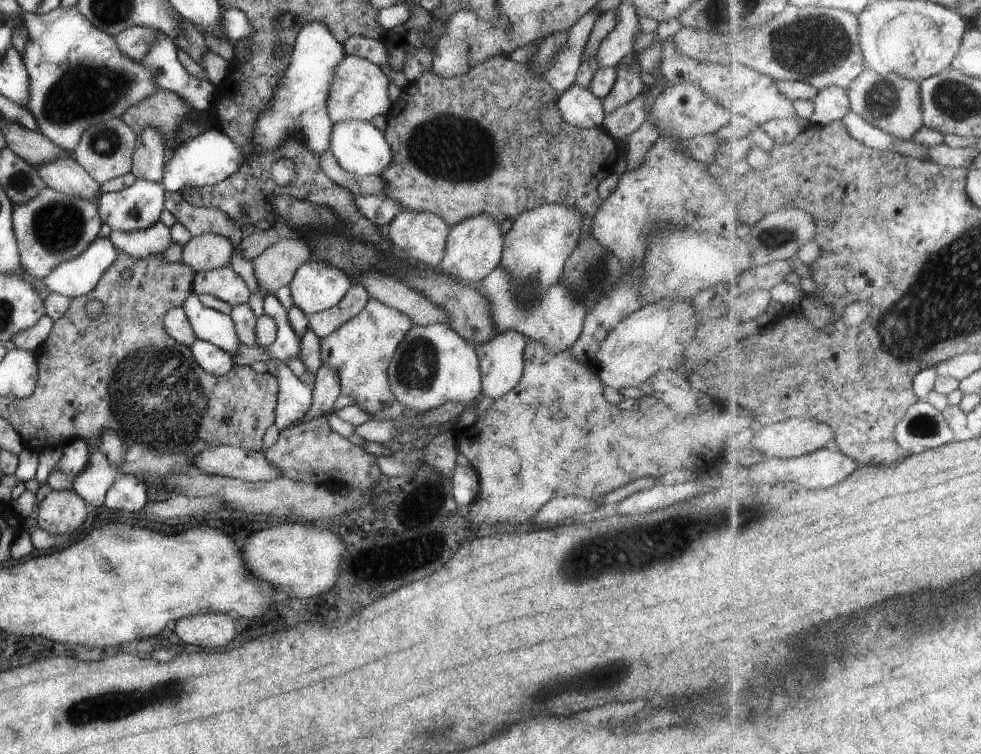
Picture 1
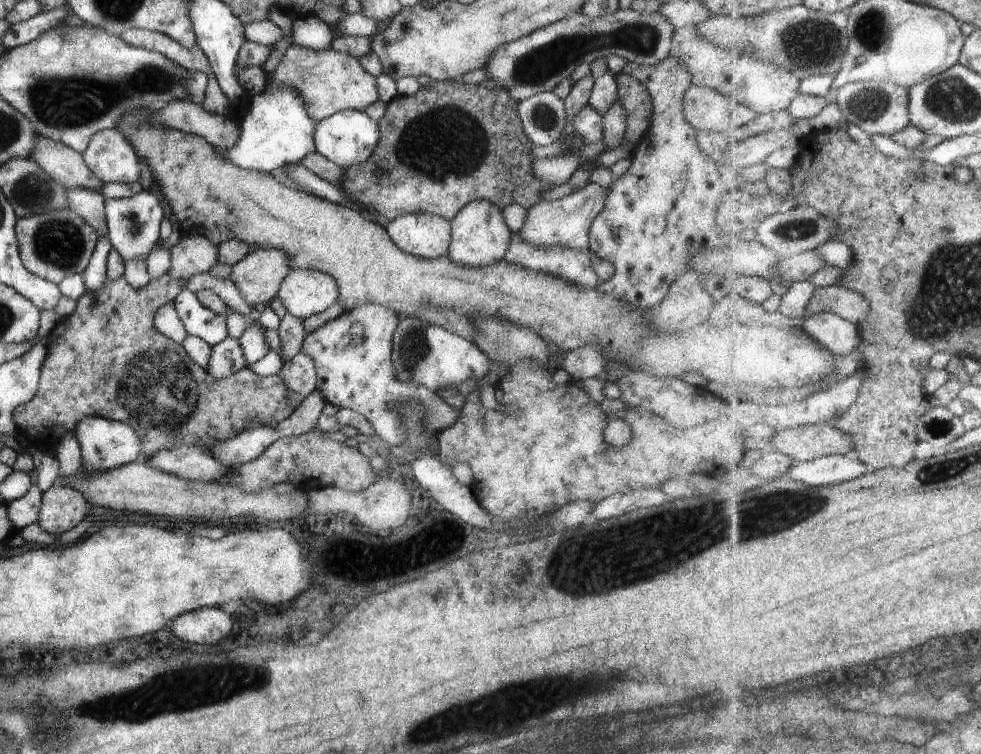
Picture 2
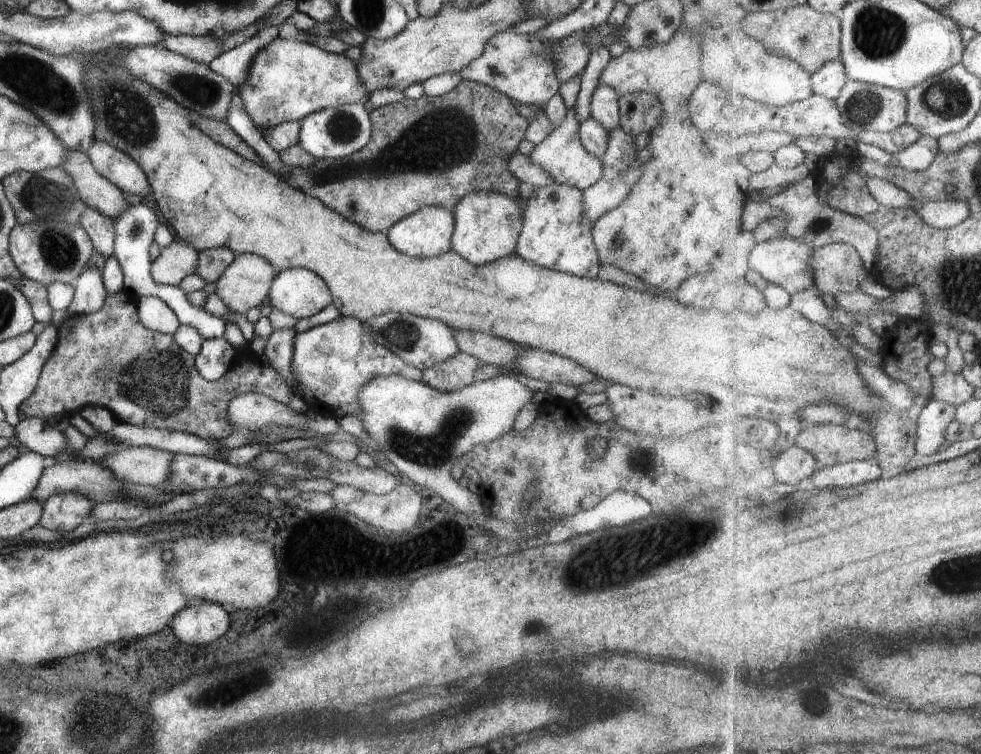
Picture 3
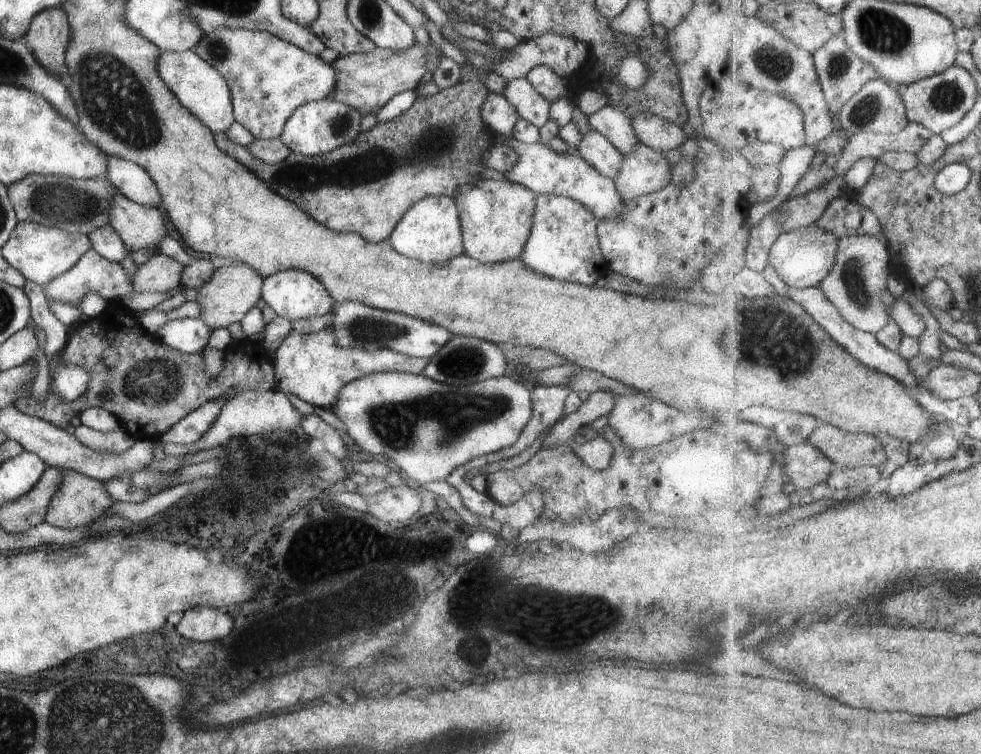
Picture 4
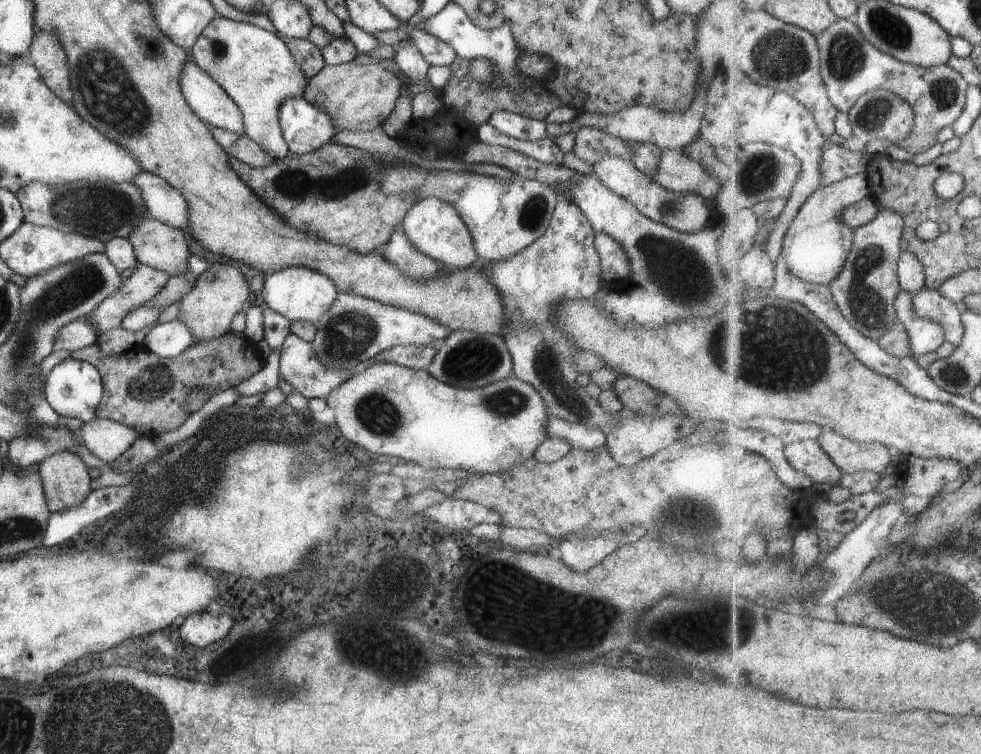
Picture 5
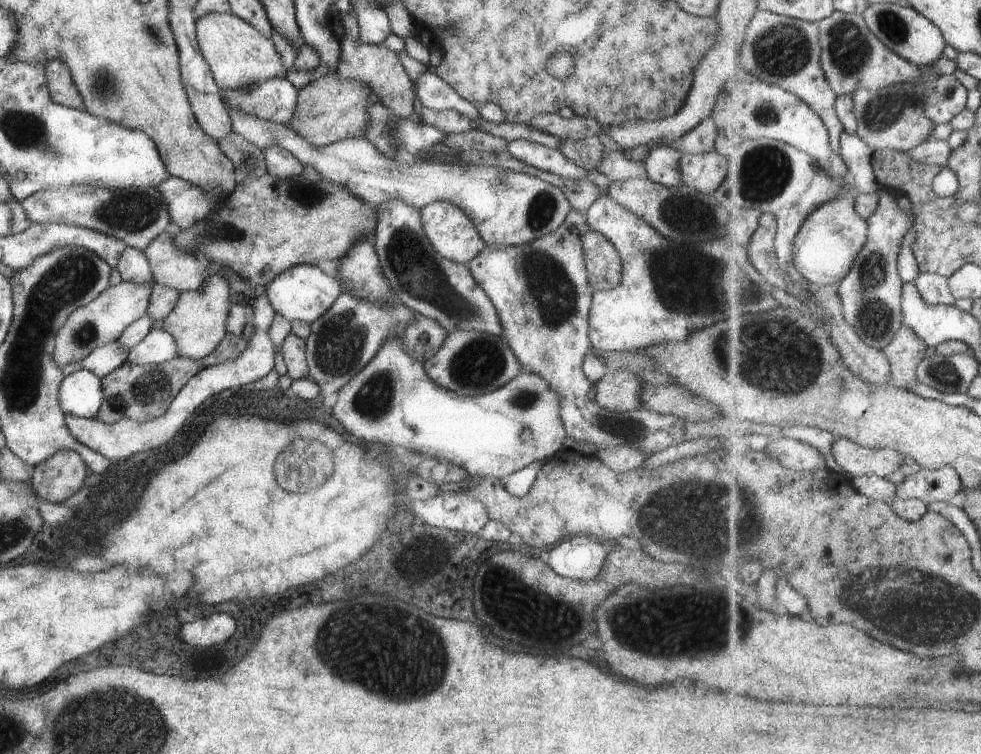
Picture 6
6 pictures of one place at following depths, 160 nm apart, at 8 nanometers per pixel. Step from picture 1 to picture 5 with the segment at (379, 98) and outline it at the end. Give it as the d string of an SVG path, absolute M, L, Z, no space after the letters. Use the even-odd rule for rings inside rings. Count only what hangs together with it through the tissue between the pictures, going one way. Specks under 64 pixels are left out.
M216 17L191 46L189 58L211 76L241 112L244 135L275 159L289 153L279 127L279 106L287 98L301 98L309 80L275 34L253 24Z

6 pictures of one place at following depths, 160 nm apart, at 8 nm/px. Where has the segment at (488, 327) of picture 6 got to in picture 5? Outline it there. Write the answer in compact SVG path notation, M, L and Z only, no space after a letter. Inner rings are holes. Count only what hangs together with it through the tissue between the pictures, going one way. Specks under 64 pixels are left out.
M395 226L393 234L389 236L389 240L383 245L381 251L383 260L393 264L399 272L407 274L407 278L429 280L429 278L441 276L440 264L431 260L429 256L419 253L419 250L415 250L411 246L411 242L407 242L407 238L399 226Z

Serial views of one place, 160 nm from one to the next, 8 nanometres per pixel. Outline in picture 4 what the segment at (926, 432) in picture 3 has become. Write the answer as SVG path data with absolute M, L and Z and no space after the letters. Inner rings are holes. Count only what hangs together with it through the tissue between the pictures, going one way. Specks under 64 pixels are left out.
M937 419L935 422L935 436L931 440L921 442L919 446L911 448L911 462L913 464L927 464L927 462L939 462L947 458L953 458L962 448L951 423L947 420Z

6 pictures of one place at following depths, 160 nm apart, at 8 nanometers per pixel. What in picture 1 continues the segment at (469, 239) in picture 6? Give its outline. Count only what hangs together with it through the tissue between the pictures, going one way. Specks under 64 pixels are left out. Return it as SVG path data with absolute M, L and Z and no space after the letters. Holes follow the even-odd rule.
M409 209L401 210L388 222L384 228L385 236L392 247L403 255L405 259L421 266L428 268L437 268L444 255L444 246L446 245L446 236L450 227L442 218L435 213L427 211L410 211Z

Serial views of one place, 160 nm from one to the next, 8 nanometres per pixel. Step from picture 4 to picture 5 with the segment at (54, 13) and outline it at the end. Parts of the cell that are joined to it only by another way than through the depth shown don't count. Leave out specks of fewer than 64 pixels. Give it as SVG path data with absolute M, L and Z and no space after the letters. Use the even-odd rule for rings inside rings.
M37 30L31 38L25 56L39 72L47 89L51 90L56 98L71 105L68 63L57 36L49 30Z

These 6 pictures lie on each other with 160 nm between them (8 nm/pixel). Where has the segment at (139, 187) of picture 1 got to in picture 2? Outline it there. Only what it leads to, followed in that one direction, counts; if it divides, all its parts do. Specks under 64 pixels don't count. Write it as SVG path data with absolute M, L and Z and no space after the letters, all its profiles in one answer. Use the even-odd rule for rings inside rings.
M142 190L133 196L112 199L105 197L104 211L106 218L106 237L110 245L121 255L125 261L144 261L151 249L157 246L159 238L160 222L163 218L161 202L151 192Z

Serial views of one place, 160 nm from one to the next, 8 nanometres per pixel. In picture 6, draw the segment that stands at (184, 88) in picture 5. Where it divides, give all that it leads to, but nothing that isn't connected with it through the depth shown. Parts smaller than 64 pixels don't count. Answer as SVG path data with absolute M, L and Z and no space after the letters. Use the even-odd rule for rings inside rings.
M228 107L225 108L230 118L231 131L244 136L262 151L269 145L282 147L292 154L301 166L311 165L312 169L316 170L316 173L325 181L341 185L353 197L359 197L361 201L367 203L367 206L376 207L379 203L389 199L401 199L418 209L436 200L447 201L458 206L467 215L467 218L471 219L485 245L512 247L531 242L555 230L571 210L570 204L560 188L525 173L502 169L498 166L430 163L428 160L405 166L402 163L397 163L396 160L380 155L379 151L375 150L371 143L363 138L348 138L335 141L330 145L316 147L285 125L258 119L253 116L253 113L247 115Z

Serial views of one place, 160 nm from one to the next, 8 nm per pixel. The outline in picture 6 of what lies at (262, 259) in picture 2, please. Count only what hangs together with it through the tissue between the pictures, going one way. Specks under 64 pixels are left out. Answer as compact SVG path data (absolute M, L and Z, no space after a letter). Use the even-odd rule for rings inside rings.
M218 275L206 276L197 290L179 294L174 307L162 320L161 328L174 338L177 357L200 359L219 344L226 333L225 319L232 304L229 302L229 294L227 282Z

